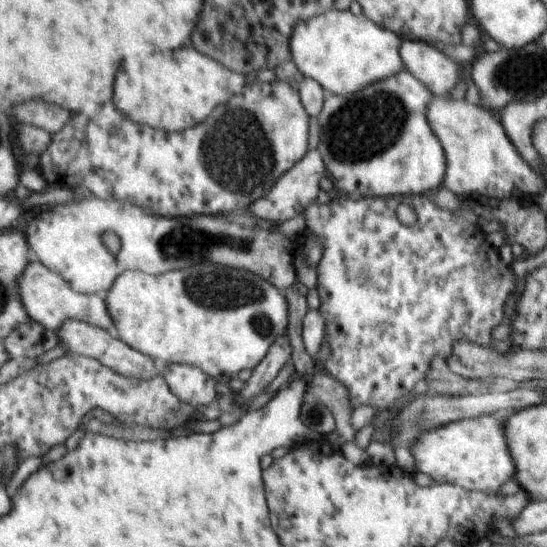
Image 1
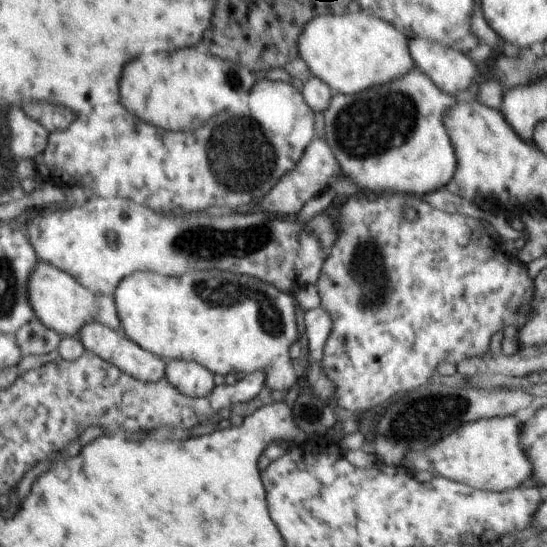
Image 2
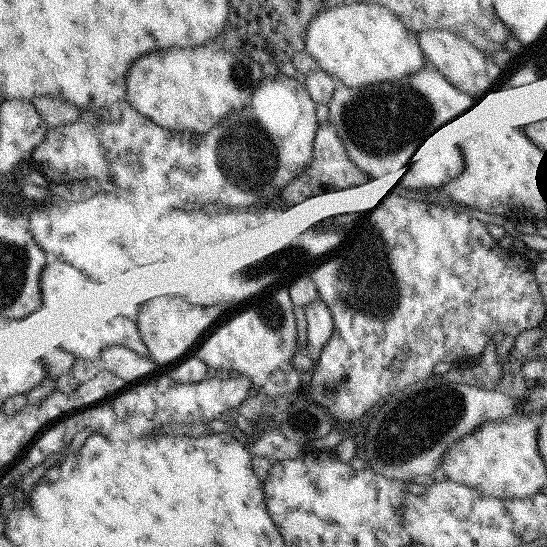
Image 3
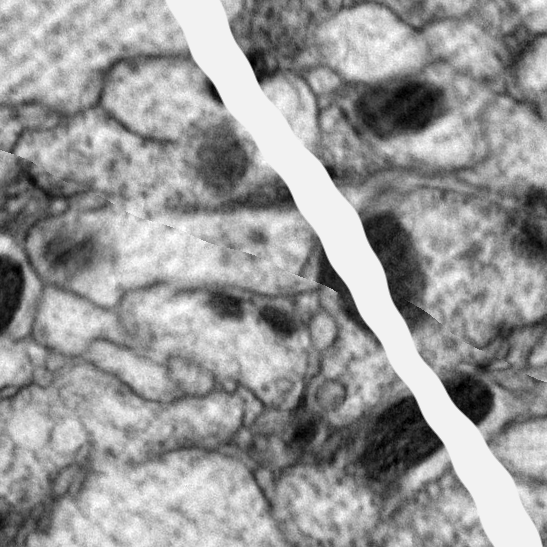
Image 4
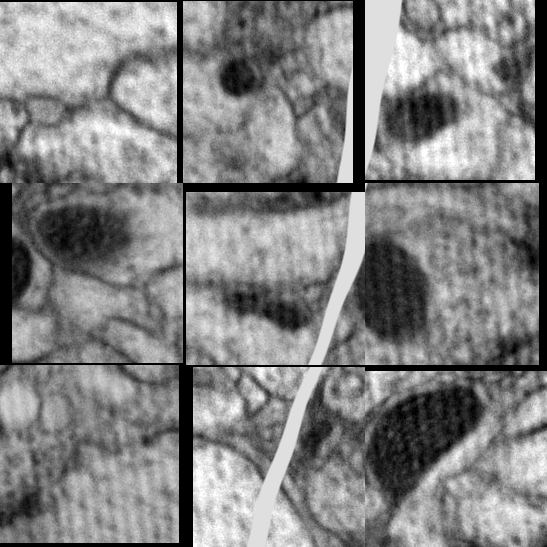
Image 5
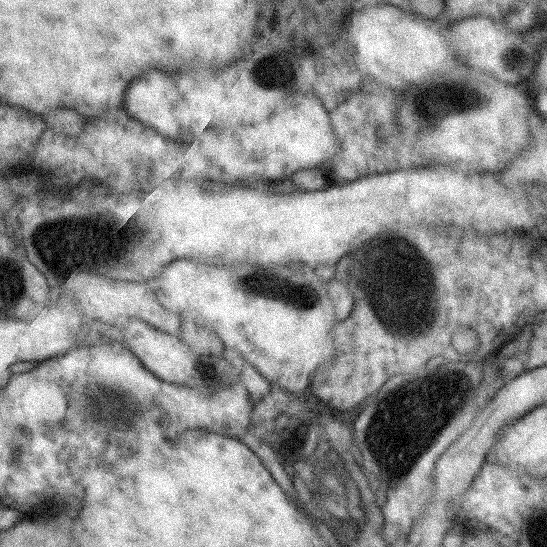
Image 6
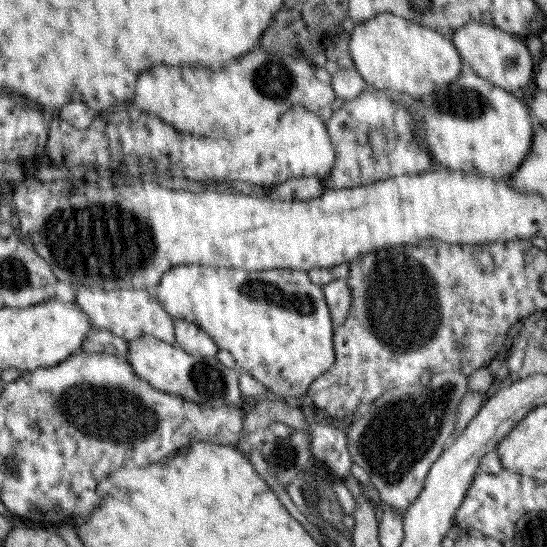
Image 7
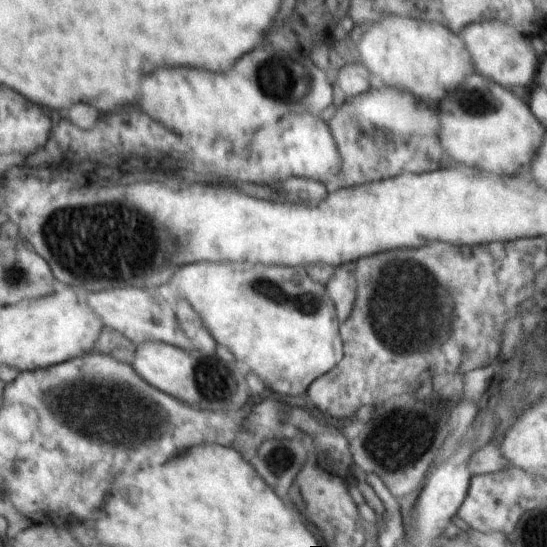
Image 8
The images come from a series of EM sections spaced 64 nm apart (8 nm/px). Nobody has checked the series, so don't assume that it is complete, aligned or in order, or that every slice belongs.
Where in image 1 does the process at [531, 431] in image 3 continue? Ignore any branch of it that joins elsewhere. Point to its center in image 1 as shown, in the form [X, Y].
[473, 454]

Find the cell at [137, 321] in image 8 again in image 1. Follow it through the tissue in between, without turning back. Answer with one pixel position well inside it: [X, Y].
[49, 299]

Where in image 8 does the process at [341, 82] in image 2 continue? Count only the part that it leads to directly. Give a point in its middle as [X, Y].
[426, 58]

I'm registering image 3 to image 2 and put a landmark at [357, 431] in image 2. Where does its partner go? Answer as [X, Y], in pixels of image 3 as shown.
[357, 438]

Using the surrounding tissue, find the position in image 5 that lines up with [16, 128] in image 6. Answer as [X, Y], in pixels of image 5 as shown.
[2, 118]

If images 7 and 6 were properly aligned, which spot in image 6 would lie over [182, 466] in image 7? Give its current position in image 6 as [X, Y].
[189, 458]

